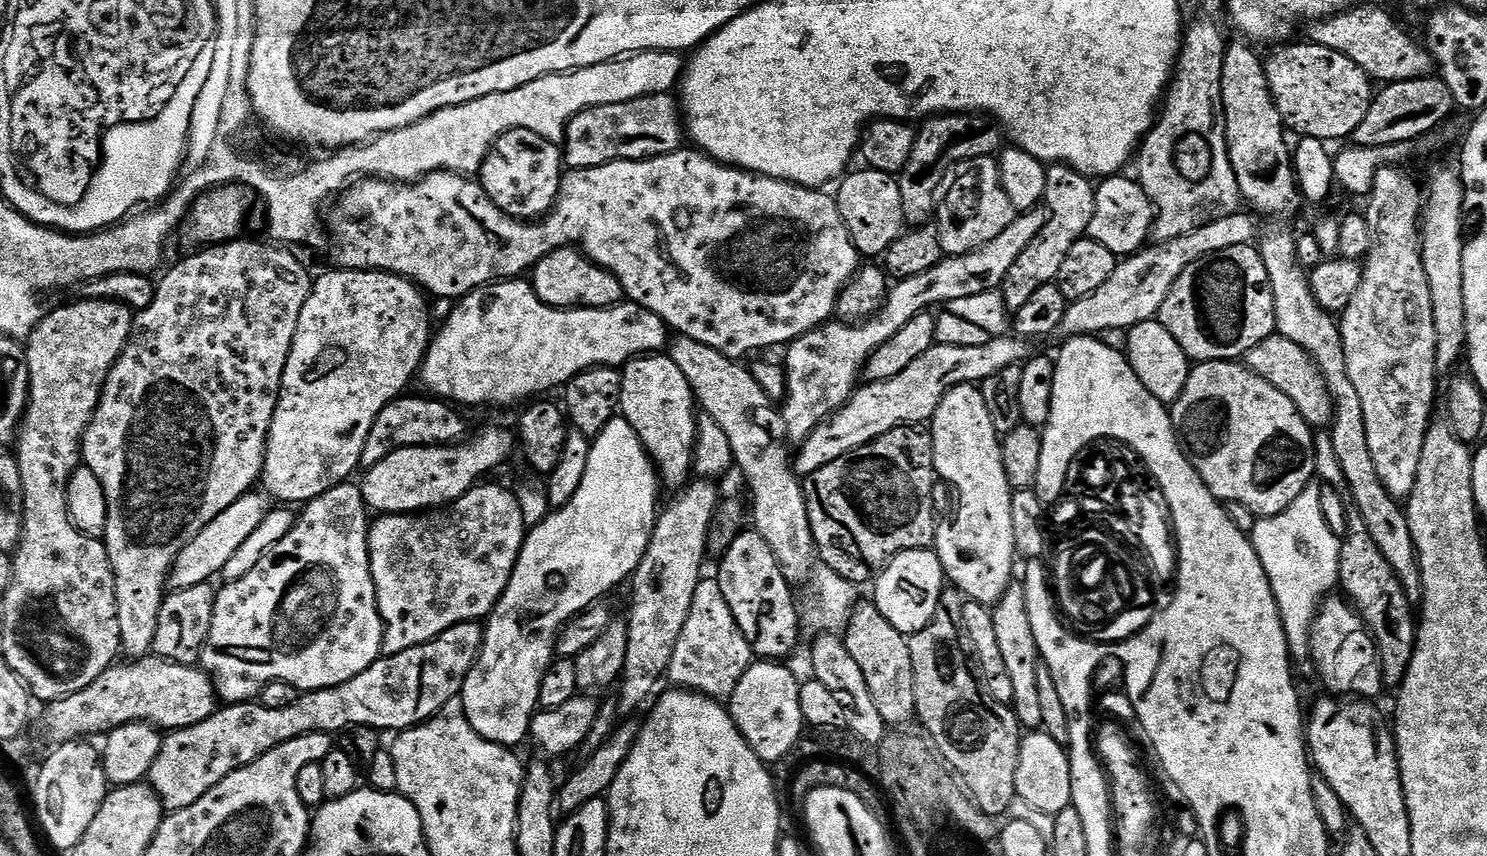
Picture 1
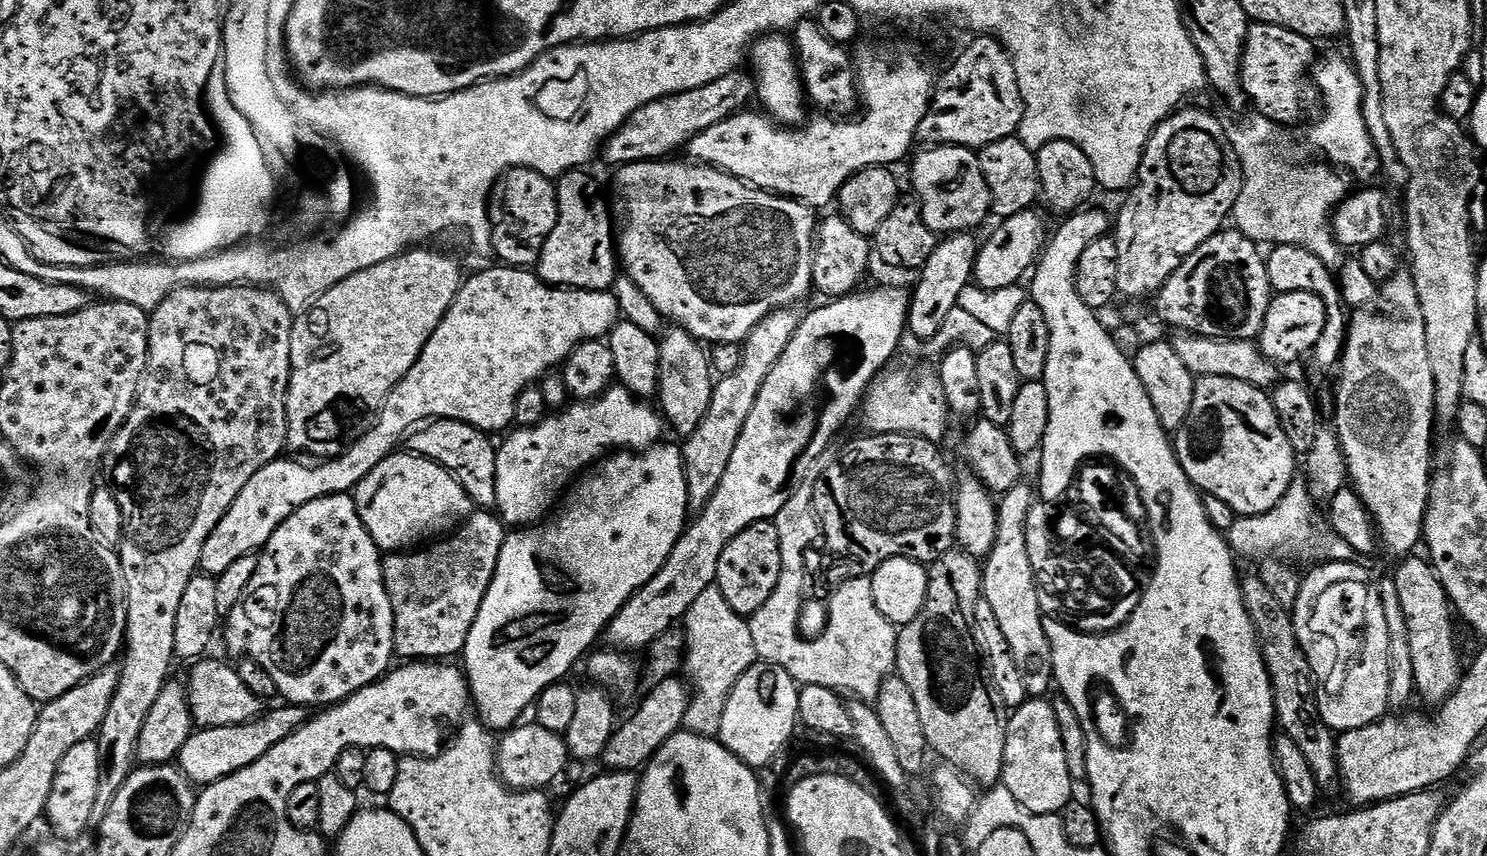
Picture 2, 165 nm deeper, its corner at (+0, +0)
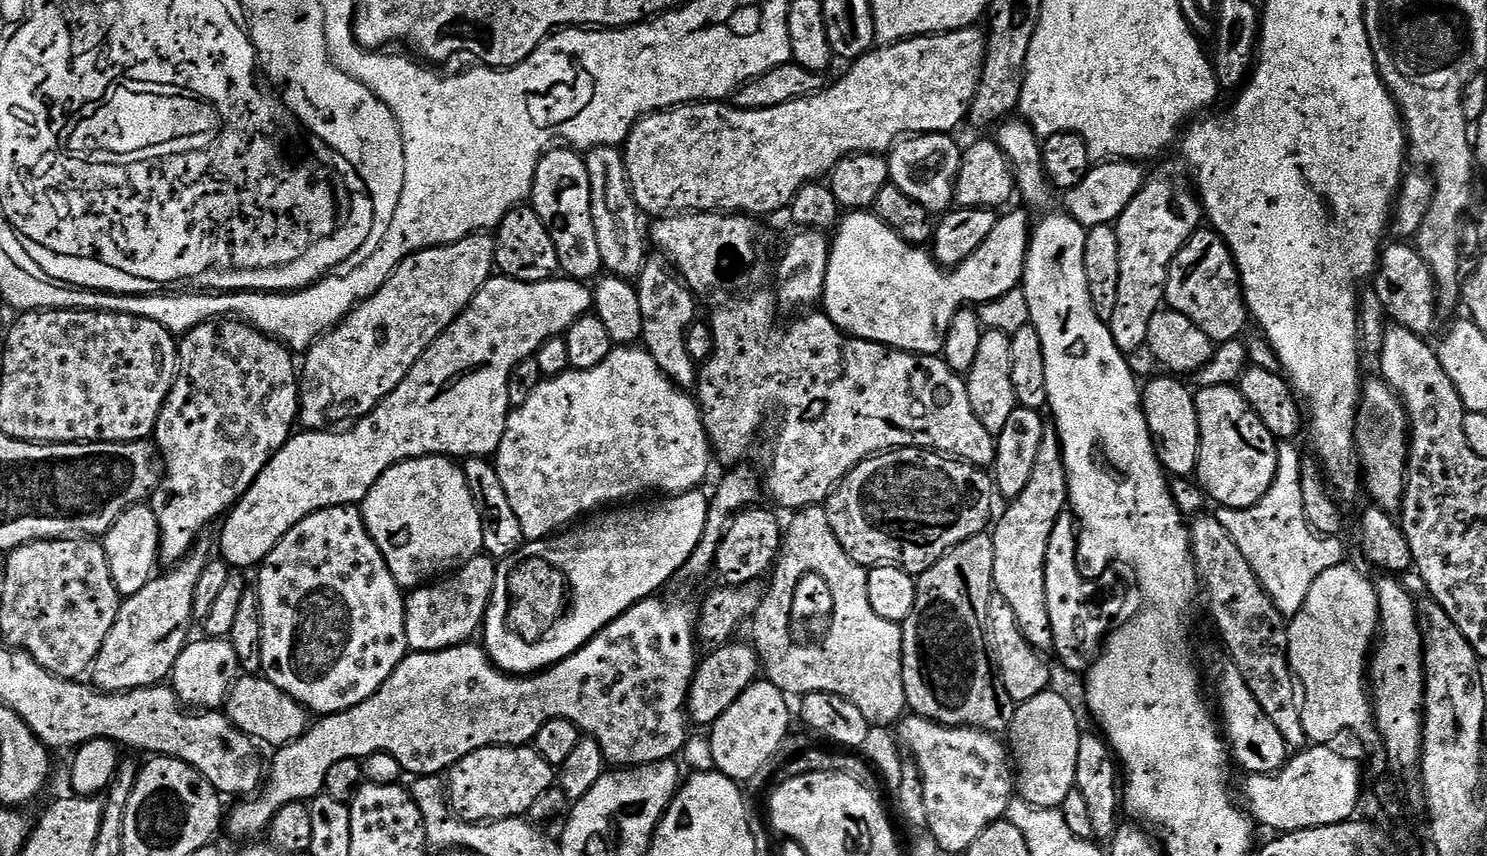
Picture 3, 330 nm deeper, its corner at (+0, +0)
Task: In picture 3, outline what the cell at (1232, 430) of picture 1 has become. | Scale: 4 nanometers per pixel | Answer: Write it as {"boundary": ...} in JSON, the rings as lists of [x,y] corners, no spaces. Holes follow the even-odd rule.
{"boundary":[[[1223,384],[1199,389],[1195,393],[1200,427],[1200,457],[1196,463],[1195,479],[1209,497],[1217,500],[1220,508],[1249,508],[1264,497],[1274,482],[1278,470],[1278,441],[1266,430],[1262,418],[1246,402],[1239,387]]]}

